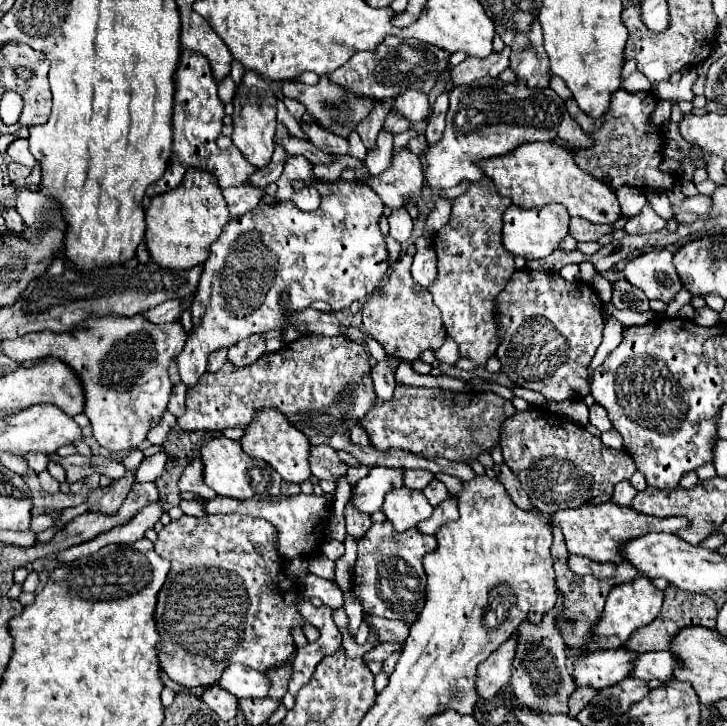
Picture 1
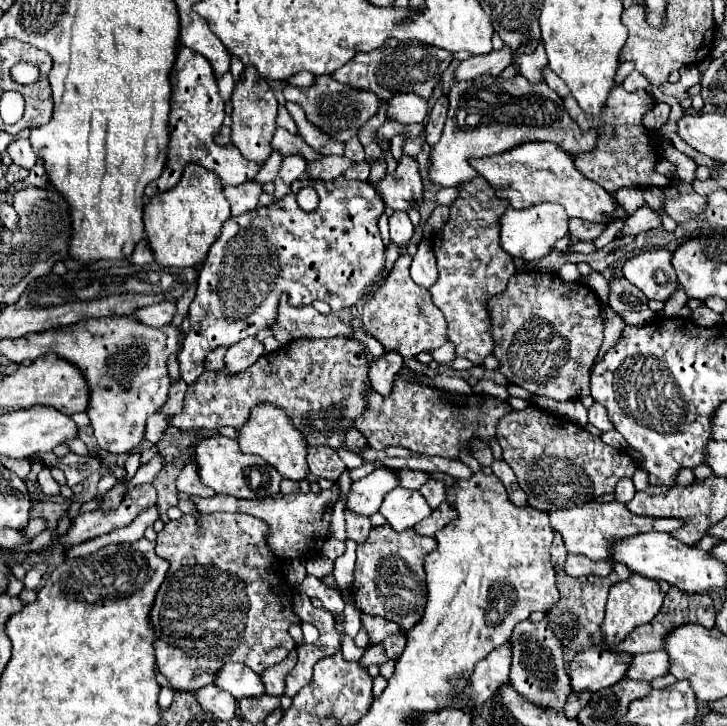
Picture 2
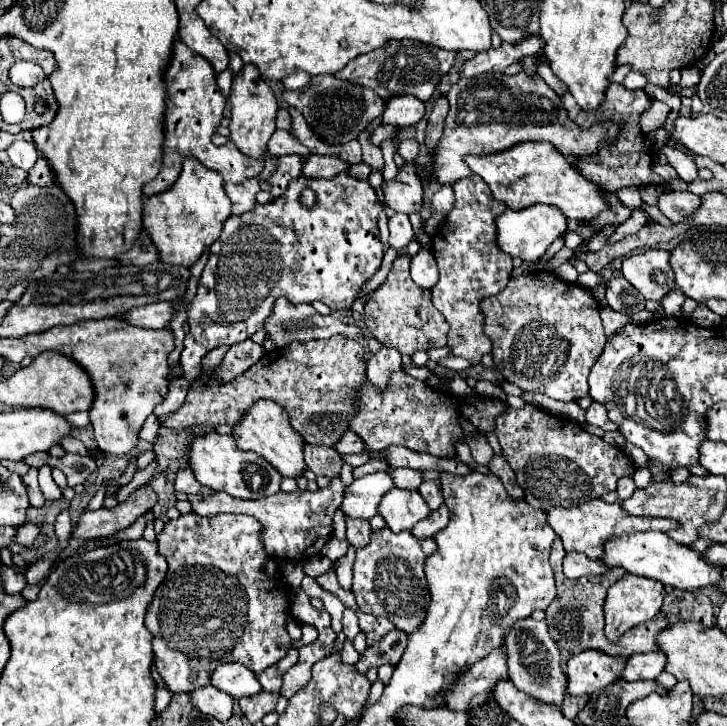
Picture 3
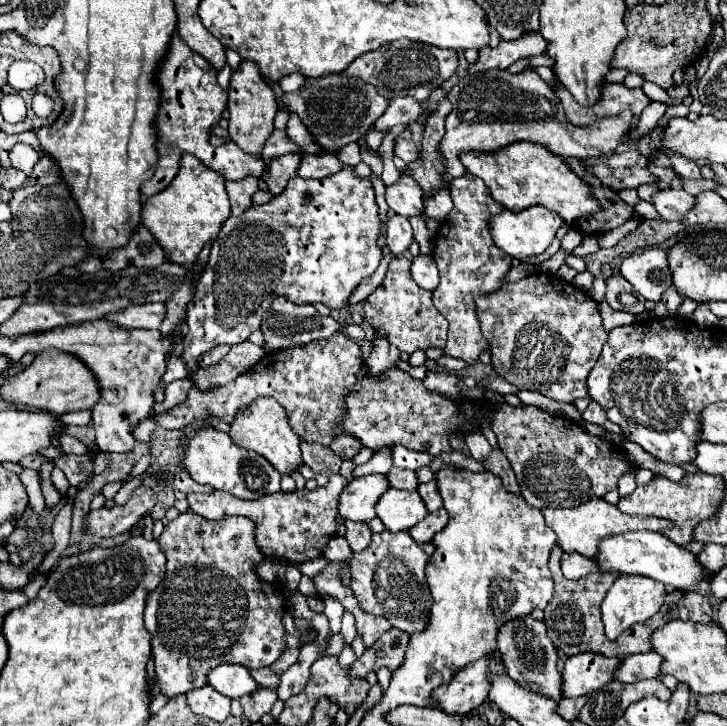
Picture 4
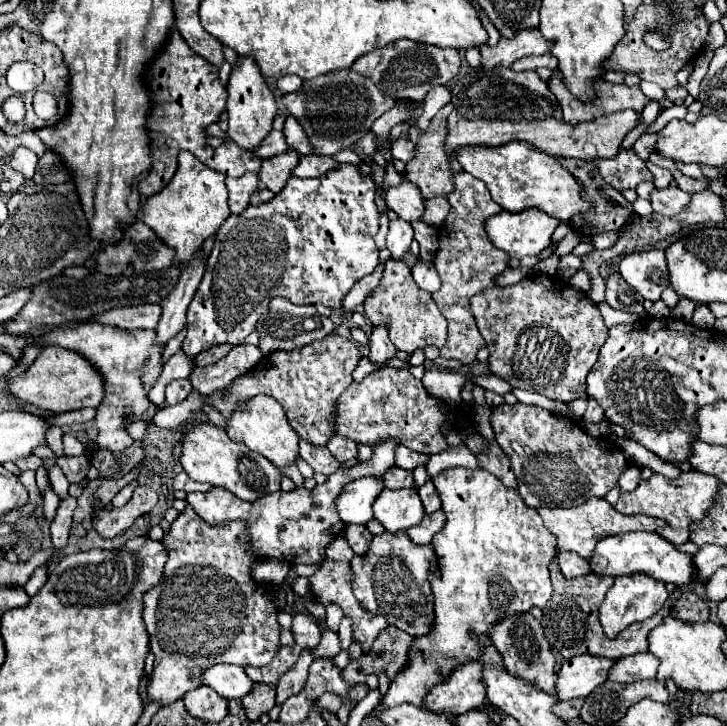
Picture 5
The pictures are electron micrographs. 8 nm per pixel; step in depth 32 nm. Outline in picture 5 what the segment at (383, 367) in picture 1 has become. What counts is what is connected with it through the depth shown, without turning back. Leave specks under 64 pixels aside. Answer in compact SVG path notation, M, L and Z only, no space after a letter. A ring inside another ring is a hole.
M372 326L370 334L370 360L376 364L384 364L388 358L394 358L396 348L388 338L388 326Z

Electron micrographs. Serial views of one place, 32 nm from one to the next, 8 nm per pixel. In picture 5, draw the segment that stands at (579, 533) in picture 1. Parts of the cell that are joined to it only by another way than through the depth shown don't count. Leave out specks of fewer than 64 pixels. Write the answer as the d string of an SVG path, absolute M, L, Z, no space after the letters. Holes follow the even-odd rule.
M590 498L584 504L576 508L538 508L538 514L542 516L544 526L556 536L558 550L570 550L576 552L582 558L590 558L594 552L594 546L600 538L610 536L610 534L624 534L624 532L636 532L636 530L646 530L646 532L656 532L658 528L666 526L664 520L652 518L652 516L640 516L640 514L618 514L606 500L602 498Z

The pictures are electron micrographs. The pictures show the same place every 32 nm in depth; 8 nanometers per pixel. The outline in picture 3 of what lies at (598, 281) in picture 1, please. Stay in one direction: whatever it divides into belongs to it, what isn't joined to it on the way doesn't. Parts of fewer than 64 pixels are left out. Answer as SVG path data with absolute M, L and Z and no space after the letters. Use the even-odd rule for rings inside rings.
M586 272L586 274L580 274L580 276L578 276L576 284L578 284L578 286L584 286L586 290L594 290L594 288L598 286L600 280L602 280L602 278L600 278L598 274L594 274L594 272Z

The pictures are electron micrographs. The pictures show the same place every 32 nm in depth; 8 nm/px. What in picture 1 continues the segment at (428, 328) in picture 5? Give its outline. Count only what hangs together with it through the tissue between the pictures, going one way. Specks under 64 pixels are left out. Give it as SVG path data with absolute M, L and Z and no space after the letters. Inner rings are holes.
M402 254L392 266L384 286L380 286L372 298L366 298L362 306L362 322L366 332L384 346L386 354L400 356L406 362L418 360L424 350L438 350L446 340L442 314L434 306L432 294L412 280L410 264L412 256Z

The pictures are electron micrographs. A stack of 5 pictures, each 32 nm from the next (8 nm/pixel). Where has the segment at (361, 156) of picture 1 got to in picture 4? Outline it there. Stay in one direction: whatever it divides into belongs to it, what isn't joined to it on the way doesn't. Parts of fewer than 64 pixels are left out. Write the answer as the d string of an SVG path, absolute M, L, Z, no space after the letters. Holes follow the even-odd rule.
M352 142L341 148L336 156L343 164L356 166L361 162L360 146L358 143Z

